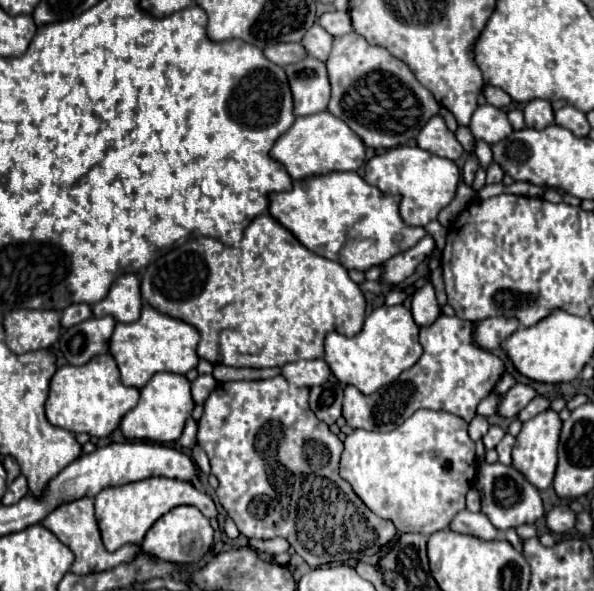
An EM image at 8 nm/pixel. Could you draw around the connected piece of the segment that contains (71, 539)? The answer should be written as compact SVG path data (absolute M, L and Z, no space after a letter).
M79 498L79 500L73 500L73 502L61 504L55 510L51 510L41 524L45 528L49 528L75 554L75 562L71 566L71 572L75 572L75 574L111 570L117 564L129 562L135 554L141 552L139 546L123 546L117 552L107 552L103 548L103 542L101 542L101 536L99 536L99 528L97 528L97 520L93 516L93 498Z

